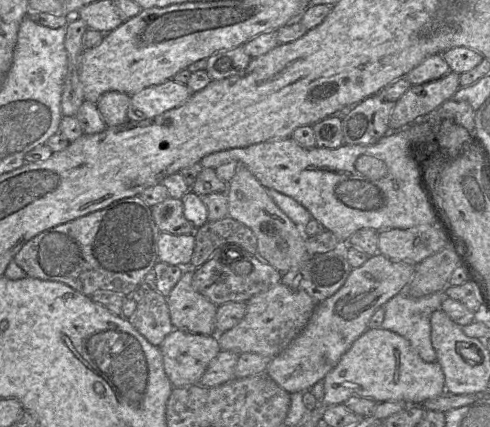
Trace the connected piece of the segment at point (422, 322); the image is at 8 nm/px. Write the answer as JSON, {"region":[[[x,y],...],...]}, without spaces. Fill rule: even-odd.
{"region":[[[444,291],[420,298],[400,292],[381,306],[385,310],[381,328],[407,339],[423,361],[436,362],[437,355],[431,342],[430,316],[440,309],[445,297]]]}

